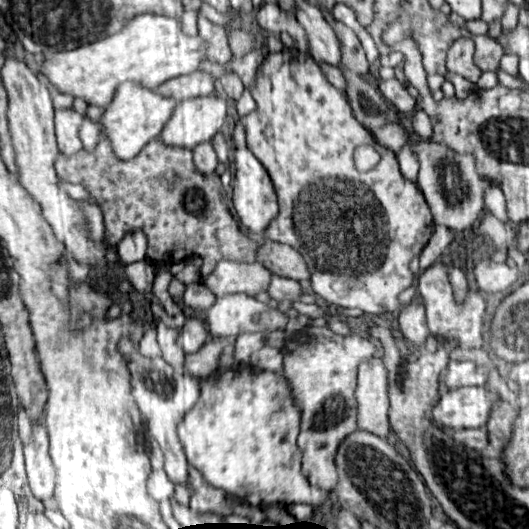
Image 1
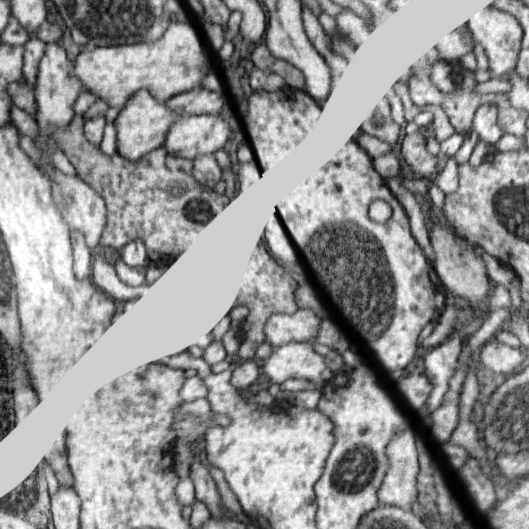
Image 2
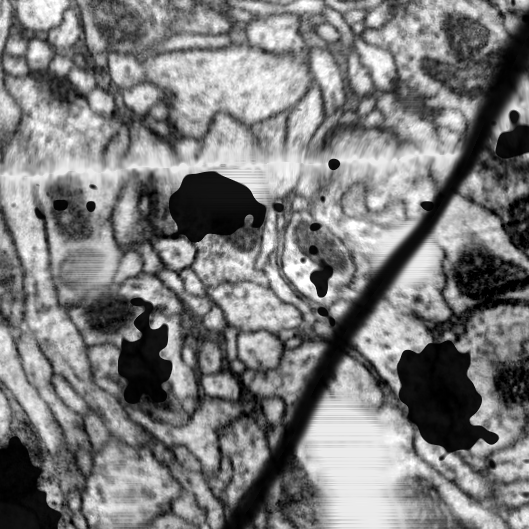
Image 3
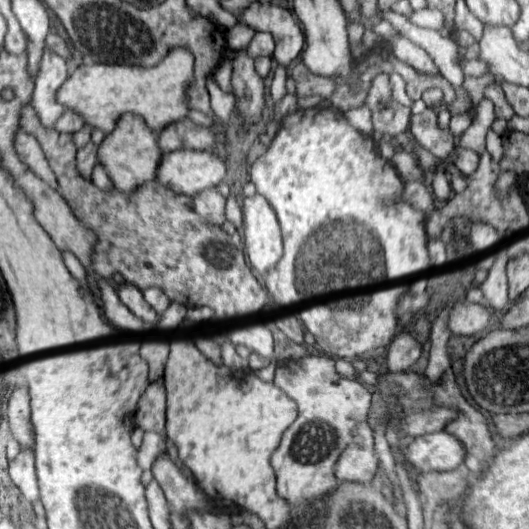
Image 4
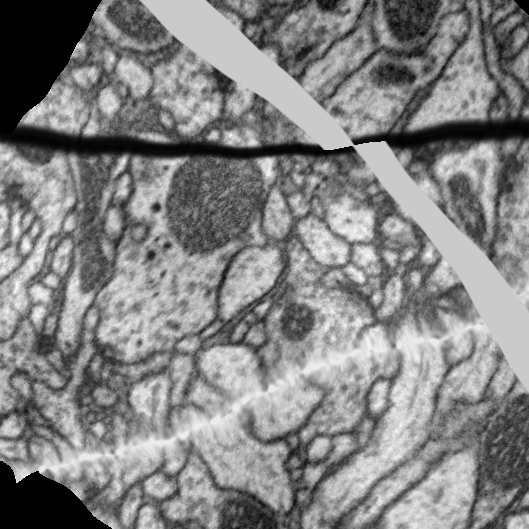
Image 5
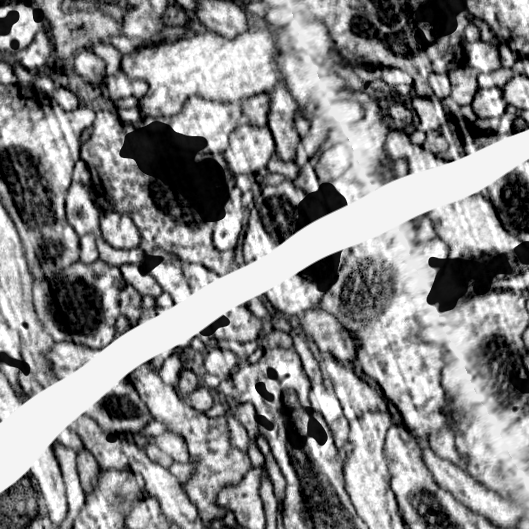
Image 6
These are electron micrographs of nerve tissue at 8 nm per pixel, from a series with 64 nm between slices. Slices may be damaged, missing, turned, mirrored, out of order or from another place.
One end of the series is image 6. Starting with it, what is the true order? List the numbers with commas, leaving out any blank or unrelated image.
6, 3, 5, 1, 2, 4

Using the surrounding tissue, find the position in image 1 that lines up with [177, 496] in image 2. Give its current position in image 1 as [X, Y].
[153, 484]

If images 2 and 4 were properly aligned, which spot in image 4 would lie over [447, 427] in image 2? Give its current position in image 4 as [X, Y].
[441, 387]

